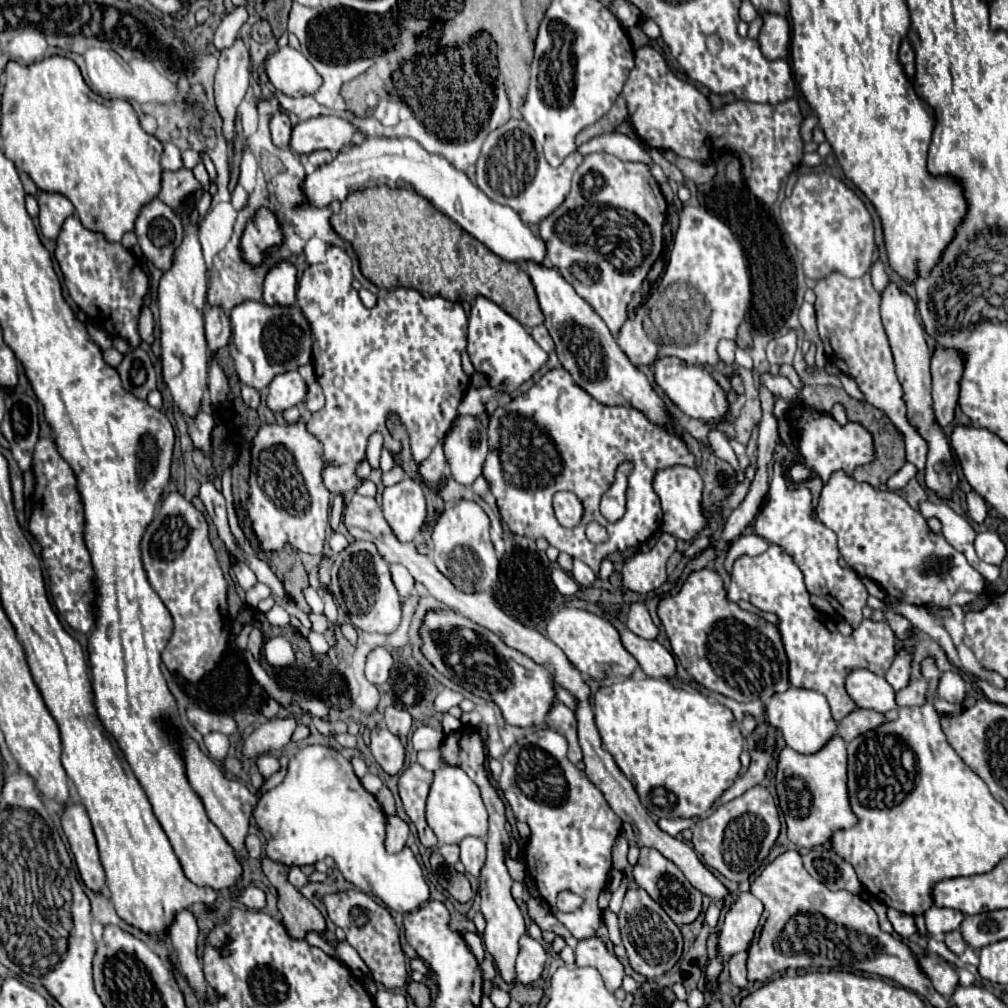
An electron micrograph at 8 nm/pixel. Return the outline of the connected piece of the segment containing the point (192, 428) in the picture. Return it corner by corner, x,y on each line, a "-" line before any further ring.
198,412
194,418
188,418
186,424
188,424
188,434
194,446
198,446
206,456
210,456
210,432
214,426
212,414

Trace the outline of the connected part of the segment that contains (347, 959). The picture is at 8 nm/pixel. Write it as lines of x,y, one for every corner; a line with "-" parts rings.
338,942
338,944
334,946
334,950
336,950
336,956
338,956
348,968
352,968
352,970
360,970
362,974
366,974
366,976
372,978
372,970
364,964
364,960
360,958
360,954
358,954
350,944
346,944
346,942

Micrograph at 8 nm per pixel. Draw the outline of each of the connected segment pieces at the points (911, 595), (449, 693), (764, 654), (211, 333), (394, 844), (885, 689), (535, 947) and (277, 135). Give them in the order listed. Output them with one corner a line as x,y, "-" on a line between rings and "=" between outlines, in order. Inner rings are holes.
834,474
822,488
818,518
838,536
842,558
862,576
872,578
888,596
916,606
966,606
982,590
982,576
942,534
934,534
926,518
890,490
860,484
846,474
=
444,688
438,696
436,696
436,700
434,700
434,710
436,712
440,712
440,714
448,714
448,710
452,708
452,706
458,706
460,702
462,702
462,694
460,692
454,692
454,690
448,690
448,688
=
714,568
692,572
676,596
660,602
658,616
680,664
708,690
738,702
766,702
774,692
788,688
786,654
776,626
730,602
722,576
=
210,308
206,312
204,320
206,320
206,340
208,340
210,354
216,354
230,340
228,316
222,310
218,310
218,308
=
386,814
386,842
384,842
384,846
390,854
396,854
406,846
408,834
410,834
410,828
398,814
=
854,670
854,674
846,678
846,690
860,708
876,710
882,714
898,708
896,690
882,676
870,674
870,670
=
524,934
520,938
520,954
516,958
518,982
522,982
524,986
534,984
542,976
544,962
546,962
546,950
542,948
542,944
=
274,112
270,116
270,134
272,134
272,142
278,148
288,148
290,142
290,118
286,112

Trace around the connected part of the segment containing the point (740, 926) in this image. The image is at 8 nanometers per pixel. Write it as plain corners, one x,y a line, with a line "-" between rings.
740,894
732,902
732,906
728,908
728,912
724,916
720,936
718,936
720,952
714,960
710,960
708,970
706,970
710,988
716,986
716,980
722,972
724,958
750,948
750,942
754,938
758,920
762,916
762,910
764,910
764,906
754,894

